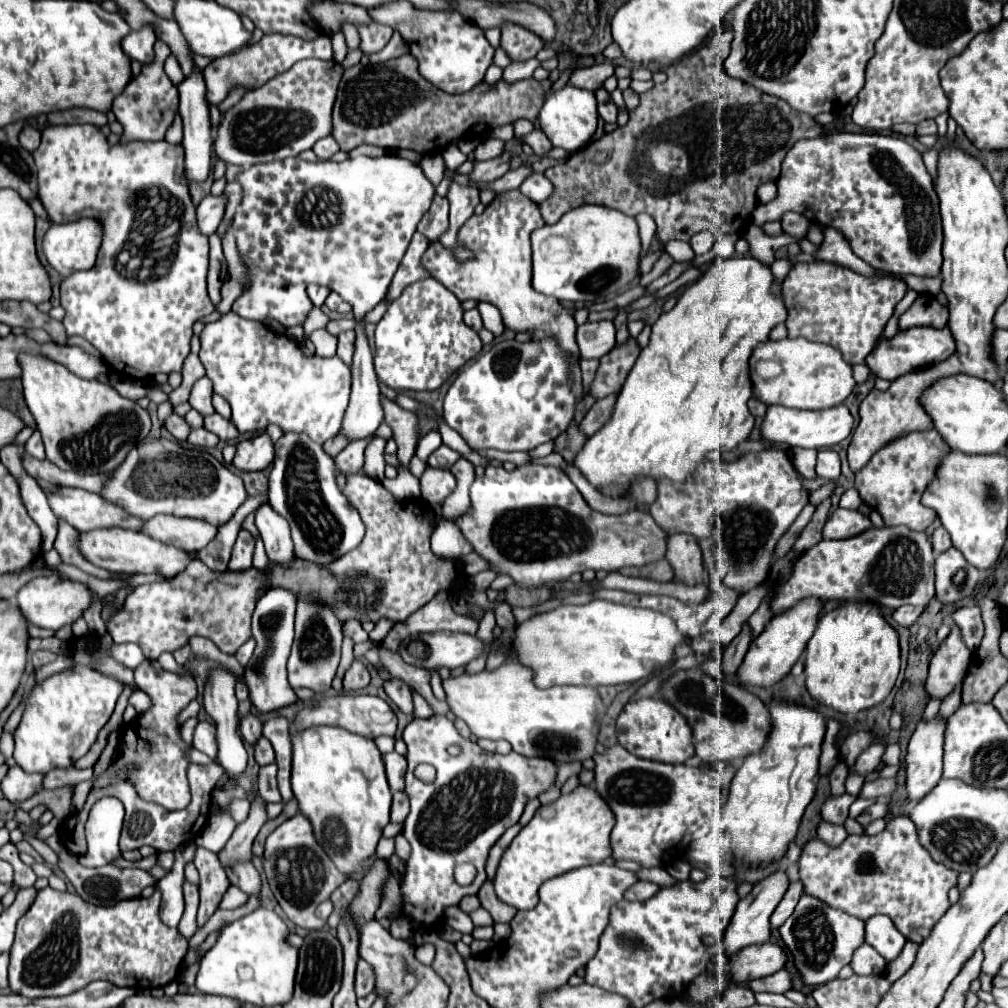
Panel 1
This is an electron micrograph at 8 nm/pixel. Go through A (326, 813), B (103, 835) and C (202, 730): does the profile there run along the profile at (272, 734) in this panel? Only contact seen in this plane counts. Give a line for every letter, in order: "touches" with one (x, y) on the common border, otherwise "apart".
A: touches (291, 765)
B: apart
C: apart

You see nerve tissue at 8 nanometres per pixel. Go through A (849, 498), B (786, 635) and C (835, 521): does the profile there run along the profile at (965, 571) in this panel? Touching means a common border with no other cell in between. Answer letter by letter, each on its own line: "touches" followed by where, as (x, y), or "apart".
A: apart
B: apart
C: apart

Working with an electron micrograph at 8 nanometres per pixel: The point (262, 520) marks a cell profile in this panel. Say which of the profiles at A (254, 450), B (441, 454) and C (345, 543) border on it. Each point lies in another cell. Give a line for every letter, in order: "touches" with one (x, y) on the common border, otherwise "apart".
A: apart
B: apart
C: touches (288, 525)

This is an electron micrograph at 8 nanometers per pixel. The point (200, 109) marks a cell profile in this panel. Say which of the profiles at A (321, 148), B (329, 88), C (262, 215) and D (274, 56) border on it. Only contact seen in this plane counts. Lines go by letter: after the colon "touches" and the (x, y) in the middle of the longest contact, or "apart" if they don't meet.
A: apart
B: touches (213, 142)
C: apart
D: touches (206, 89)

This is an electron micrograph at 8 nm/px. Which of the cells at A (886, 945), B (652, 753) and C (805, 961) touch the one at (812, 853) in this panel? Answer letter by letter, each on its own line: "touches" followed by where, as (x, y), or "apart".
A: touches (892, 923)
B: apart
C: touches (834, 907)

